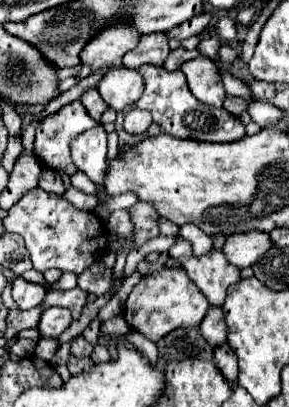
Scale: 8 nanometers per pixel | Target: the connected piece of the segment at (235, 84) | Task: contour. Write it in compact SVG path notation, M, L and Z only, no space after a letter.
M231 74L228 76L228 80L222 78L222 82L228 96L240 96L241 98L246 98L246 100L251 98L251 92L249 88L241 80L233 77Z

